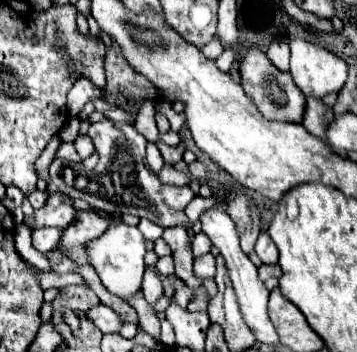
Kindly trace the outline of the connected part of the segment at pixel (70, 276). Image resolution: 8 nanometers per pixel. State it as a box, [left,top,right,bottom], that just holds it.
[40,272,89,288]

